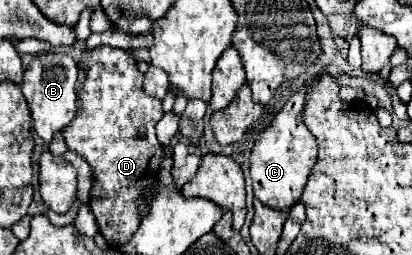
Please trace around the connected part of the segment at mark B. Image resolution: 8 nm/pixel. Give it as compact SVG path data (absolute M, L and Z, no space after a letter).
M44 52L32 58L28 70L24 72L22 94L30 106L34 130L44 142L52 140L54 132L60 132L66 124L70 124L76 116L76 80L78 80L78 66L72 56Z

